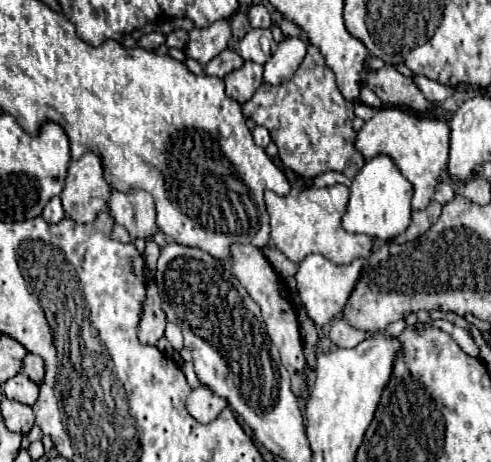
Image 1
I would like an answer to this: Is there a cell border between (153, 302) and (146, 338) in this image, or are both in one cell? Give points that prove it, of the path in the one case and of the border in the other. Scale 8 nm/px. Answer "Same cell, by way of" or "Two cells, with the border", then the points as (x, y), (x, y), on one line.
Same cell, by way of (148, 316)

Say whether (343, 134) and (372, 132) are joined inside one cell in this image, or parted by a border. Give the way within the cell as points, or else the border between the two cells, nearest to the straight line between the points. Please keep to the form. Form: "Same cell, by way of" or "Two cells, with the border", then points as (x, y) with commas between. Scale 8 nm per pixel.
Two cells, with the border (356, 133), (354, 147), (357, 149), (357, 152), (360, 152), (363, 155), (363, 158), (366, 161)

